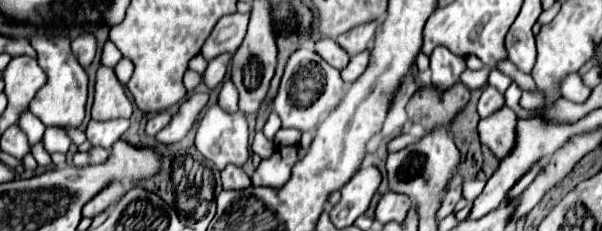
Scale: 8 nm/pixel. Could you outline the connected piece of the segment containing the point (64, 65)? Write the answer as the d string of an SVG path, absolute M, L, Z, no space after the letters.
M30 36L32 48L38 52L38 64L46 72L46 84L38 90L30 102L30 112L38 116L46 126L80 126L84 120L88 98L88 74L78 64L70 48L70 38L44 38Z

